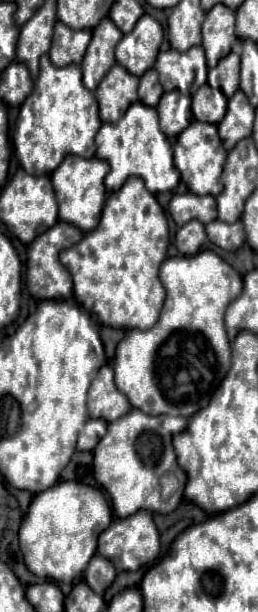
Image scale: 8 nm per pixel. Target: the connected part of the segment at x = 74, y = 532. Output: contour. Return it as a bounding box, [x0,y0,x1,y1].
[19,482,111,584]

